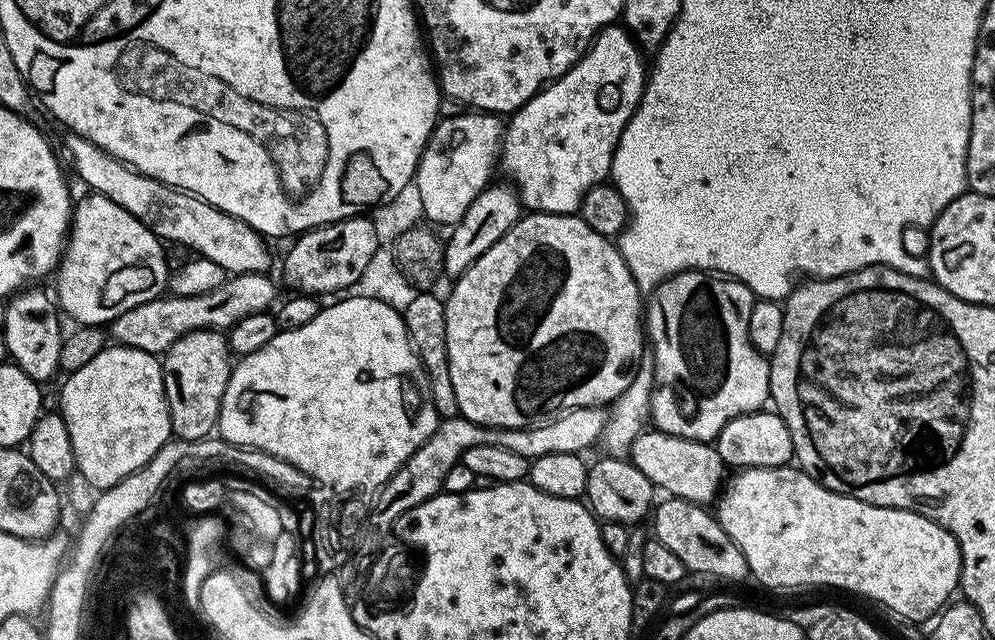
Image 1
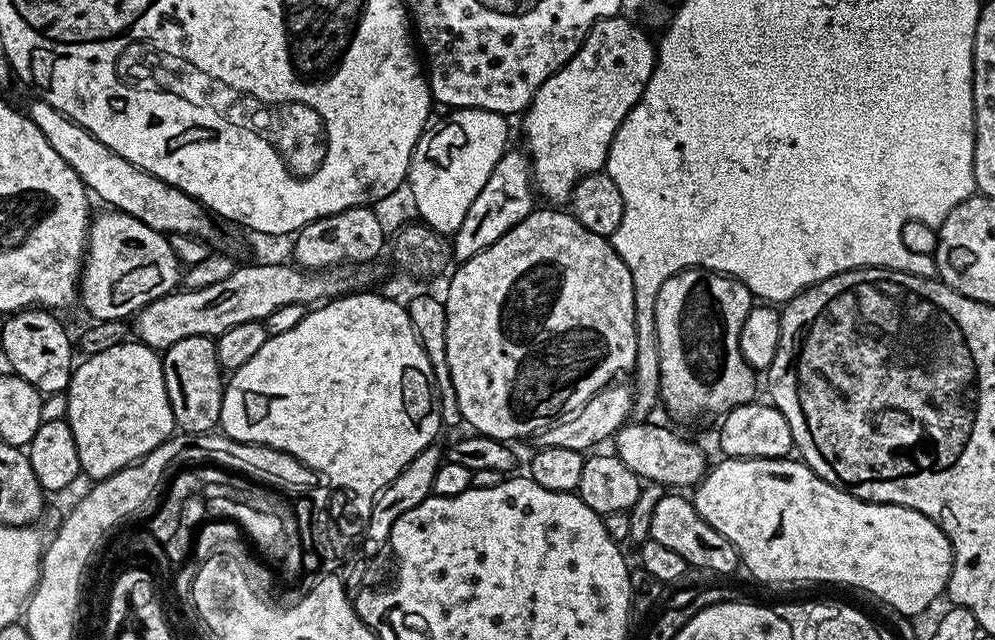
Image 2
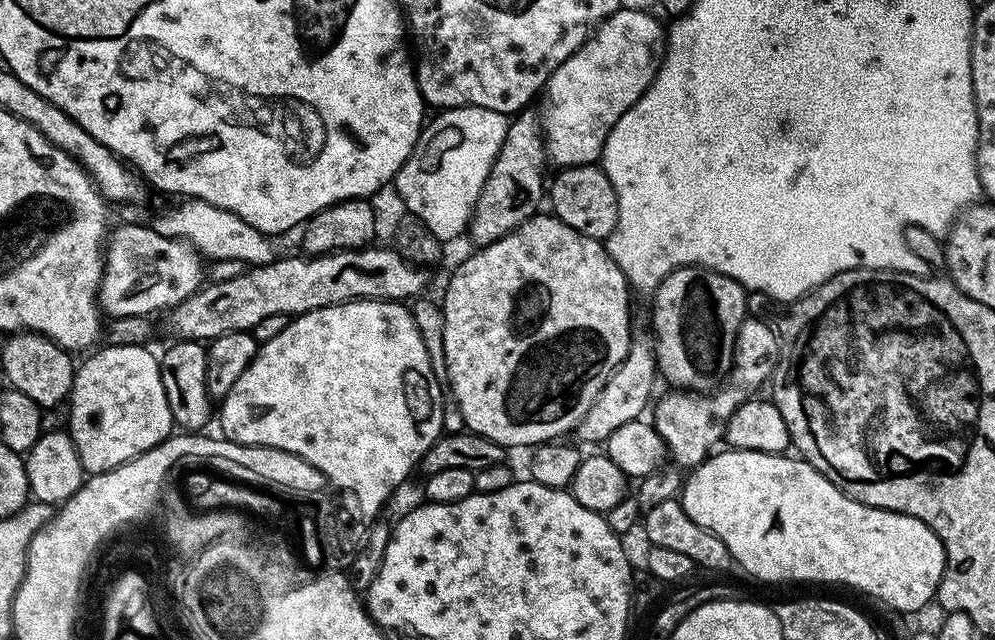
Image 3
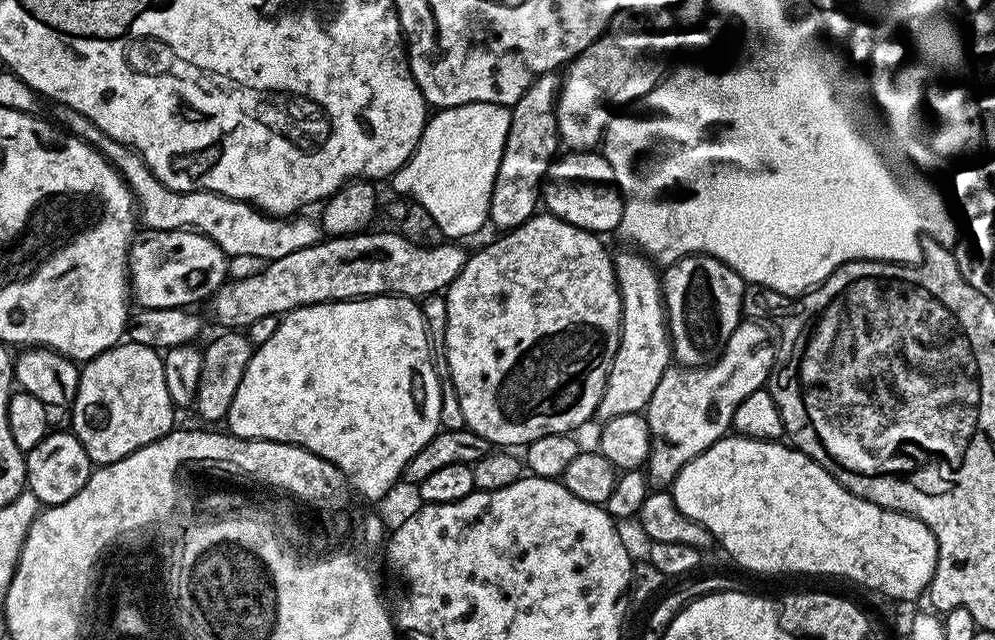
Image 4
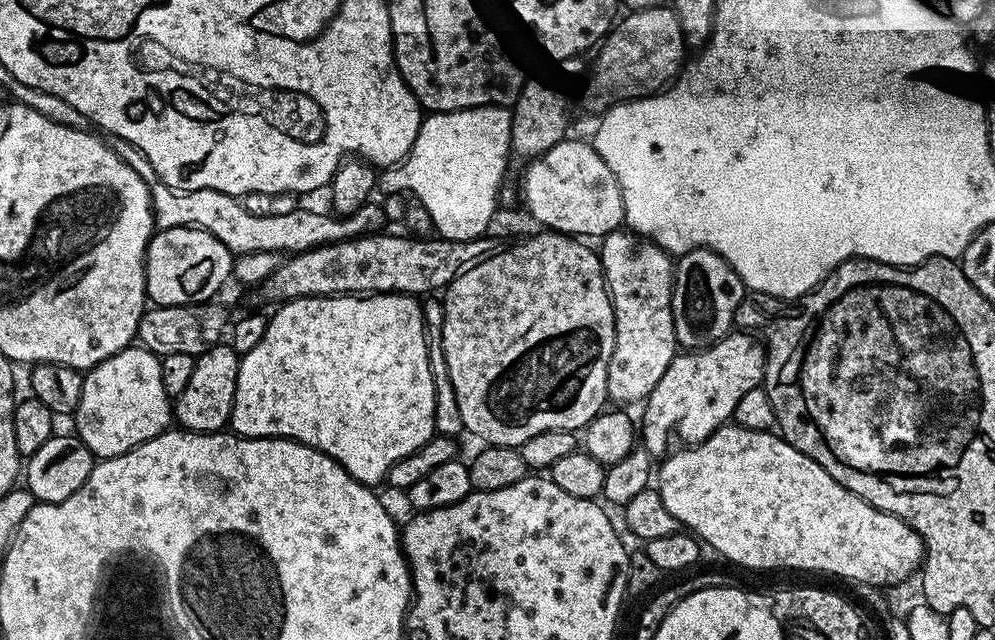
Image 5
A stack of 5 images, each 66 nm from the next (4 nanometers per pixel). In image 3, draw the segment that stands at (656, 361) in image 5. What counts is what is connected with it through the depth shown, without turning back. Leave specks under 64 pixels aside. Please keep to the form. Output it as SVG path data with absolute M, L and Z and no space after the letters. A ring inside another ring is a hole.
M640 338L633 339L626 358L612 371L612 377L602 386L598 398L586 410L586 414L576 425L575 435L580 435L584 440L607 441L611 432L626 422L634 422L645 415L644 407L653 399L652 387L658 381L658 365L656 363L656 350L651 343L648 344Z

